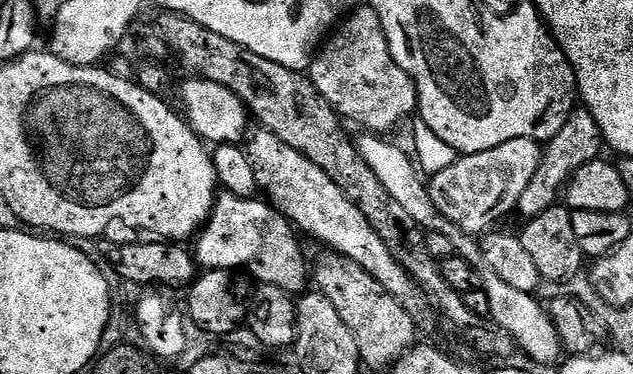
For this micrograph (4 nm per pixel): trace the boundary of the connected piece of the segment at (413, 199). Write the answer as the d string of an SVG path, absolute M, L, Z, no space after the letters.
M372 132L361 135L363 135L362 138L358 137L355 142L358 154L367 164L367 168L375 172L375 176L379 178L379 184L383 184L383 188L387 188L389 195L411 215L411 220L415 220L426 232L434 230L445 236L453 245L456 257L472 264L480 263L481 248L478 239L474 235L463 233L458 226L451 224L437 211L429 195L426 179L419 173L414 159L408 153L405 155L395 143L388 142L388 137L378 136Z

